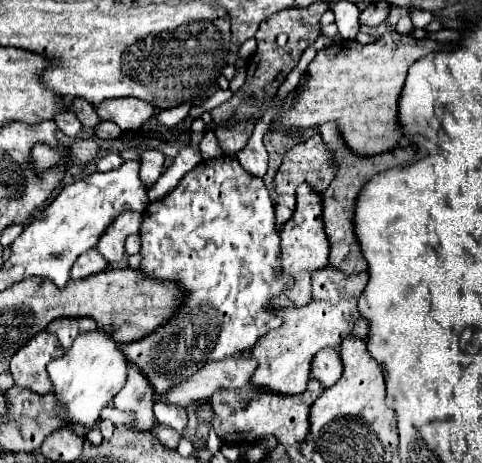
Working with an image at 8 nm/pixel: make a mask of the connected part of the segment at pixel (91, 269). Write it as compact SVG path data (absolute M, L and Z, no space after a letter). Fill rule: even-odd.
M94 249L94 251L86 251L86 255L80 255L72 267L72 279L82 279L94 273L100 273L102 269L106 269L108 263L106 259Z

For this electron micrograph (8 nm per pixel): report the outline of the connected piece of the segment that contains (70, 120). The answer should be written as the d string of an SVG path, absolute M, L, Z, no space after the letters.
M64 111L58 117L54 117L54 121L56 121L58 129L64 135L68 135L70 139L78 139L78 135L82 133L82 123L78 121L78 117L76 117L74 111Z

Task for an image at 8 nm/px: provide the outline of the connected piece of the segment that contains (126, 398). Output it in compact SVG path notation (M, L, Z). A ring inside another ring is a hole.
M130 365L128 381L122 387L122 391L118 391L118 395L112 399L112 403L120 411L130 409L136 413L136 423L132 425L132 429L152 431L158 425L152 413L152 397L154 397L154 387L146 379L144 371L136 365Z

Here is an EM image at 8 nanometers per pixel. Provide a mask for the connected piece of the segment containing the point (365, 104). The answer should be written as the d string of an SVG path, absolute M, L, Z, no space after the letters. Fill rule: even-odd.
M396 31L380 35L374 43L362 45L354 39L338 39L328 49L318 51L308 65L308 81L298 93L292 111L280 109L272 121L272 129L300 131L318 127L326 121L340 125L346 145L360 155L374 155L394 149L404 137L398 121L398 99L410 65L432 51L446 51L450 45L432 39L410 39Z

